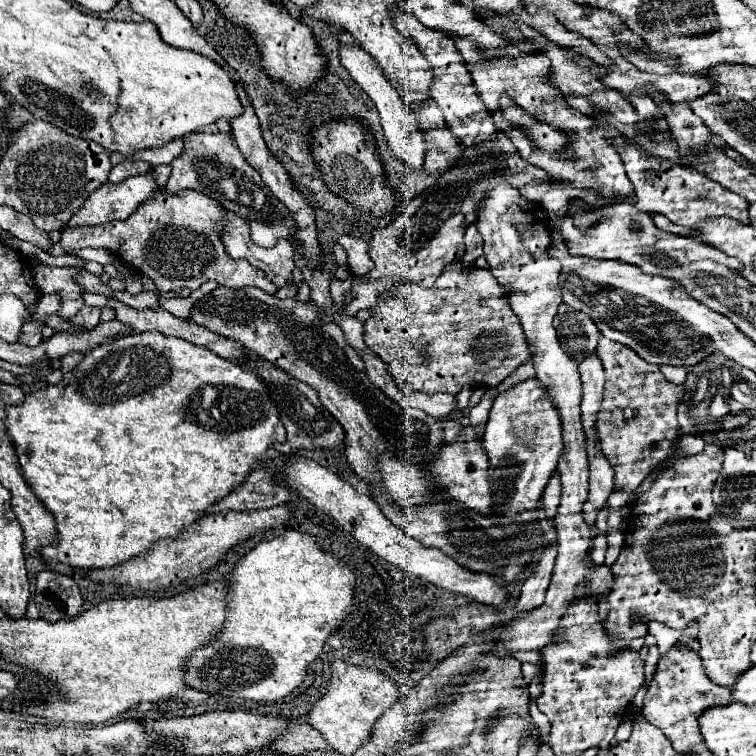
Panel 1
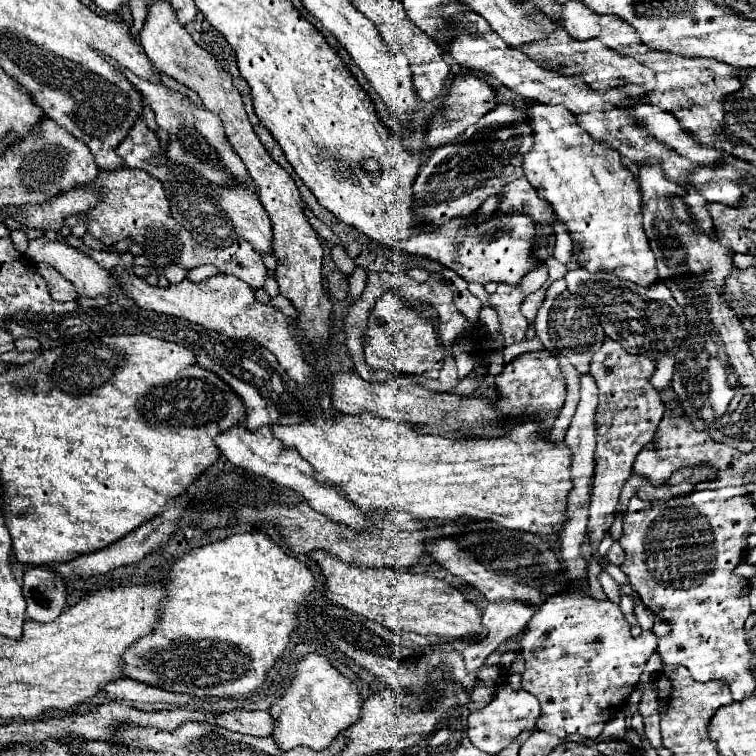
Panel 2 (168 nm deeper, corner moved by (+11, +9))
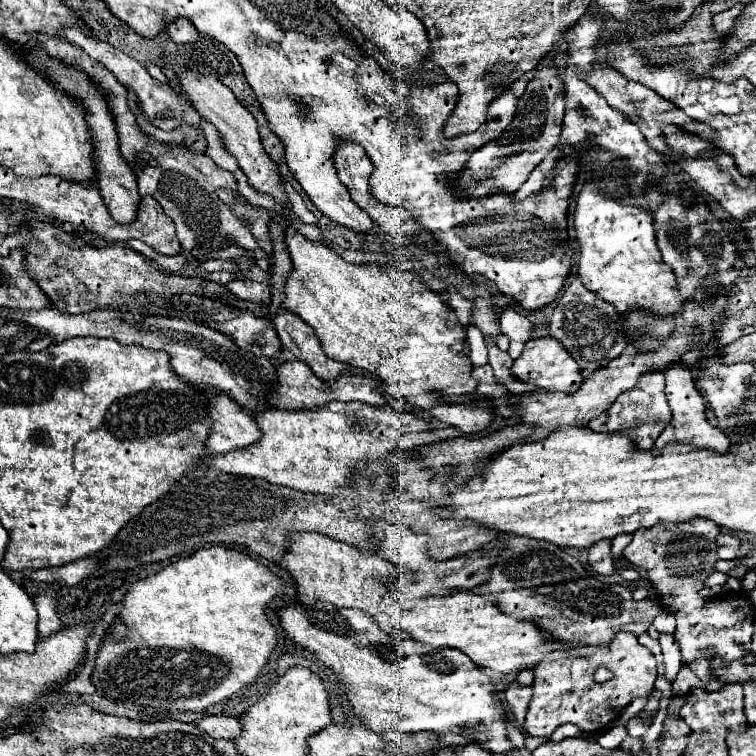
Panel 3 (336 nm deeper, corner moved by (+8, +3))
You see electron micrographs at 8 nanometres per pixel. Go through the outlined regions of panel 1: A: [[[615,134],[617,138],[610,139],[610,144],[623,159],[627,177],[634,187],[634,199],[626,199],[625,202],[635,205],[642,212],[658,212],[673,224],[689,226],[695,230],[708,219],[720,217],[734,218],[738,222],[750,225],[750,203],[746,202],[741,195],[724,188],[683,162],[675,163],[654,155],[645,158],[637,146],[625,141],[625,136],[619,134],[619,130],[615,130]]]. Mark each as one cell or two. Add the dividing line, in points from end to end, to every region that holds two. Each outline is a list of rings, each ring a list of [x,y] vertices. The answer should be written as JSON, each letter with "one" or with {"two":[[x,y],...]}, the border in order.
{"A":"one"}

